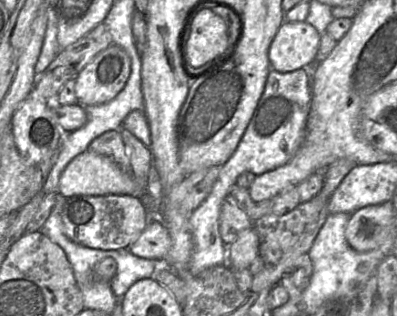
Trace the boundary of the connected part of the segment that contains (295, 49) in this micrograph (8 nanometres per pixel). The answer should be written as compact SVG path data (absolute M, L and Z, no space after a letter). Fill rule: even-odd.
M285 20L269 47L271 69L286 73L317 63L320 37L321 33L306 21Z

